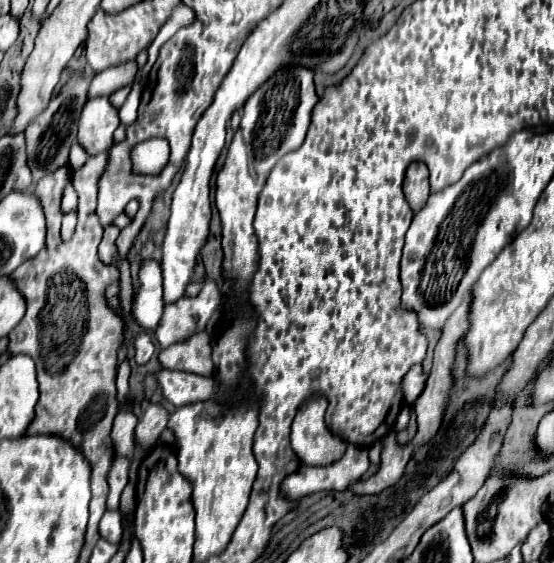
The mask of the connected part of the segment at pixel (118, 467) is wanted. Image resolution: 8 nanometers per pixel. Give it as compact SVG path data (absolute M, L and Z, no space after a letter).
M119 455L115 456L110 467L110 473L108 473L108 487L110 487L108 509L118 509L118 505L120 505L122 489L128 483L129 466L130 460L128 458Z

